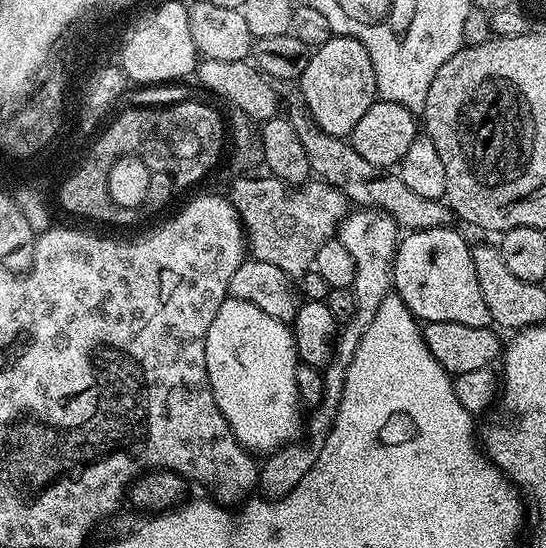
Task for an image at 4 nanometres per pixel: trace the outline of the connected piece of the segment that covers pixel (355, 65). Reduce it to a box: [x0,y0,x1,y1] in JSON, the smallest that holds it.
[300,35,378,138]

